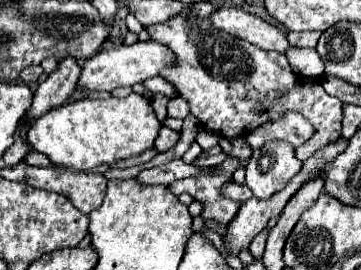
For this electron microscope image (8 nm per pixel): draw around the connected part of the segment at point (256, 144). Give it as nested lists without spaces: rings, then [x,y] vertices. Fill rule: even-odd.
[[[291,111],[285,113],[285,117],[279,121],[267,121],[265,125],[259,125],[259,129],[247,135],[247,143],[251,145],[251,149],[259,149],[265,141],[281,139],[291,143],[293,147],[299,147],[311,135],[313,135],[313,125],[301,113]]]

